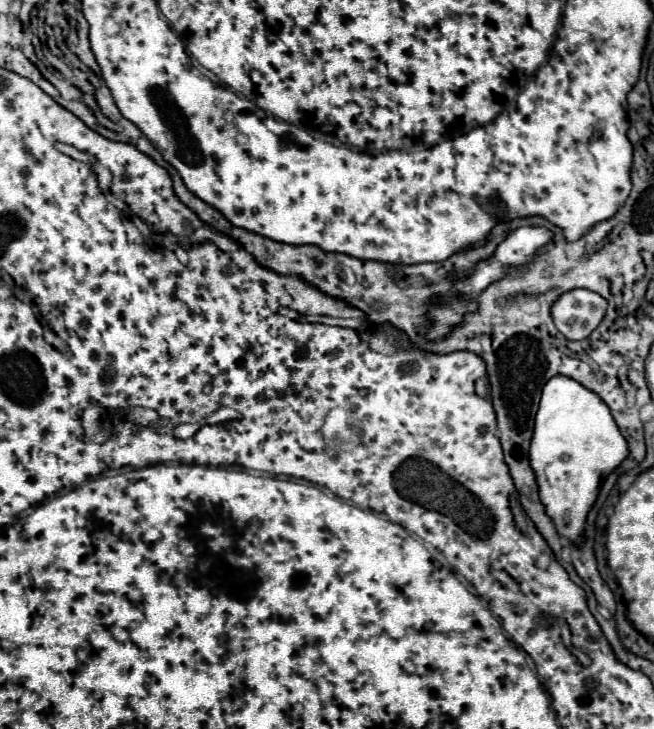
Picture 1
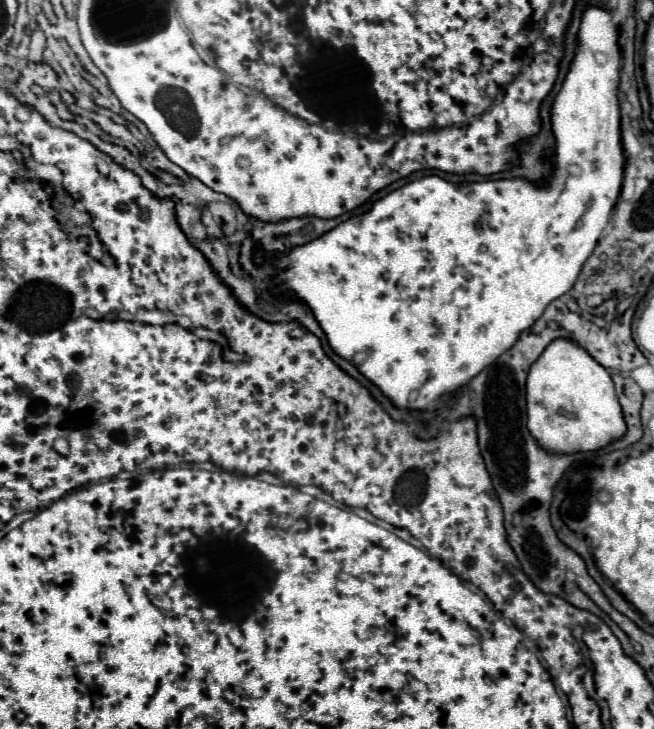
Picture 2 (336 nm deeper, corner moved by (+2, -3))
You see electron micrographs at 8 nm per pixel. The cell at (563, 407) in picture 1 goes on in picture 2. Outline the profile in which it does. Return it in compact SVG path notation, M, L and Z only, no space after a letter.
M553 341L531 365L527 377L527 427L539 447L553 455L597 451L625 435L621 405L611 375L573 341Z

